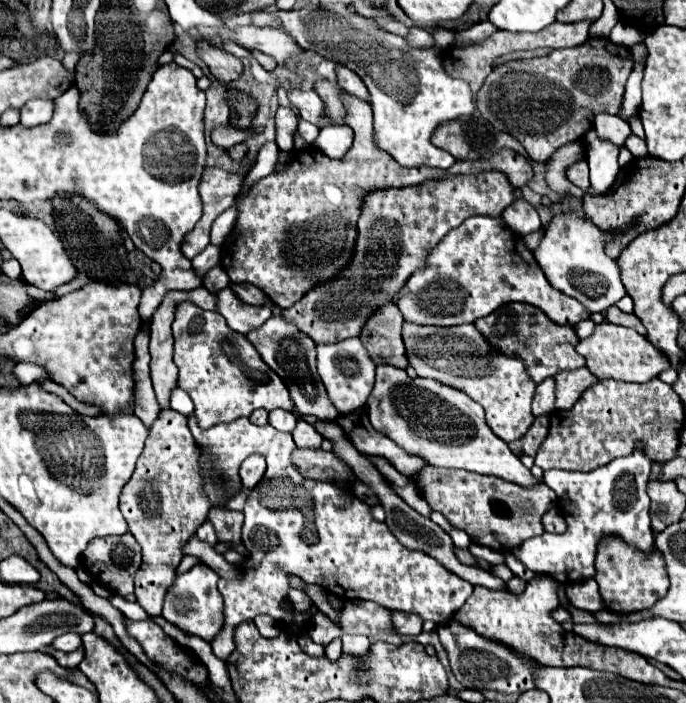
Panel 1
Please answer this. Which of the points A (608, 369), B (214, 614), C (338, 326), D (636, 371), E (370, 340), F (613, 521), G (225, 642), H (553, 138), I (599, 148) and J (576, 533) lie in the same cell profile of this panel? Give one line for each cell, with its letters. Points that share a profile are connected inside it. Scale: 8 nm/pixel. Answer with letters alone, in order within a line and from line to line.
A D
B
C
E
F J
G
H
I

